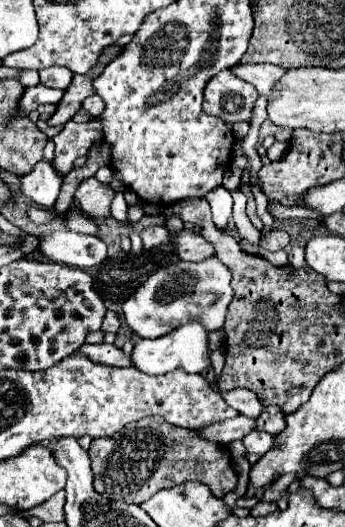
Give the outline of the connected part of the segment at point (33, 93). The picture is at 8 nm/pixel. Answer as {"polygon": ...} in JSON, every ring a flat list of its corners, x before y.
{"polygon":[[45,85,29,87,23,91,23,95,19,99,19,115,29,115,31,111,35,111,43,103,58,104,63,93,62,90,45,87]]}

